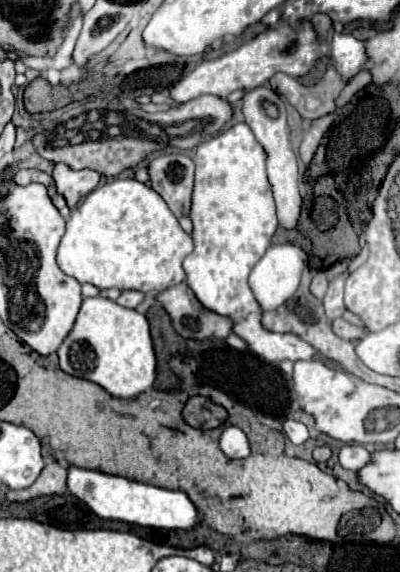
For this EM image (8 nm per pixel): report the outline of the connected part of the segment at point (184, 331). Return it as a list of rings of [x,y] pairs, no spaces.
[[[181,282],[159,294],[159,302],[171,316],[173,328],[183,338],[227,338],[233,334],[233,322],[227,316],[215,314],[201,306],[191,288]]]

